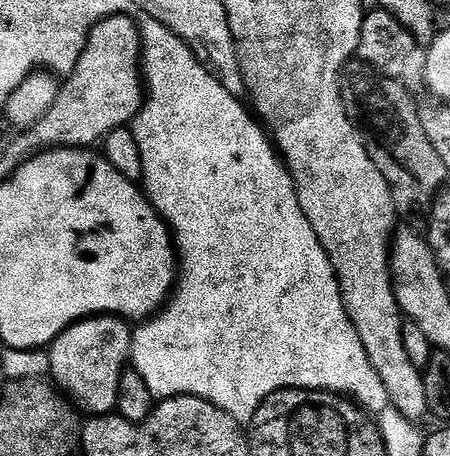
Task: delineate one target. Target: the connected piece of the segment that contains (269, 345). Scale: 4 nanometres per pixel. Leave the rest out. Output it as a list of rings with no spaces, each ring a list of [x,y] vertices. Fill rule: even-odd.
[[[144,16],[142,20],[141,76],[145,82],[145,100],[129,128],[137,139],[137,147],[141,147],[142,188],[151,206],[167,222],[167,228],[170,229],[175,242],[177,280],[167,304],[154,317],[134,326],[133,368],[141,375],[141,379],[145,379],[149,391],[153,391],[157,399],[200,397],[221,407],[221,411],[233,415],[233,419],[240,423],[250,423],[253,415],[257,415],[257,411],[262,407],[264,399],[274,393],[280,393],[283,389],[321,389],[324,393],[346,395],[368,414],[385,412],[389,409],[385,383],[381,383],[381,375],[373,371],[373,363],[369,363],[369,355],[365,355],[365,347],[361,347],[361,335],[357,335],[345,311],[333,263],[329,255],[325,255],[325,247],[321,247],[317,231],[309,227],[309,219],[305,219],[301,211],[301,203],[295,190],[295,179],[283,164],[272,138],[265,132],[264,126],[252,116],[248,106],[240,98],[225,91],[221,83],[195,57],[191,47],[174,31],[151,17]]]

